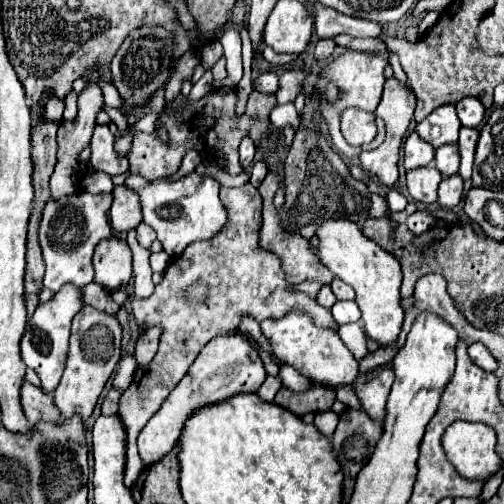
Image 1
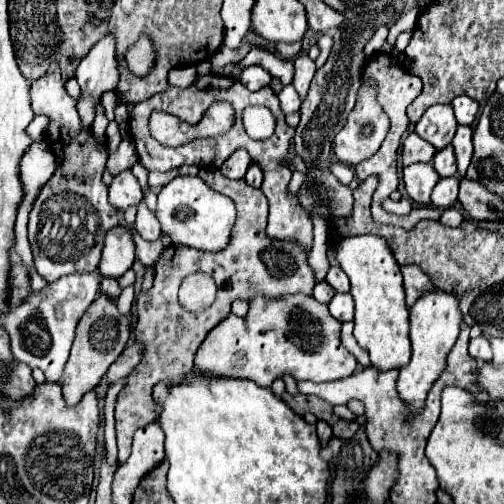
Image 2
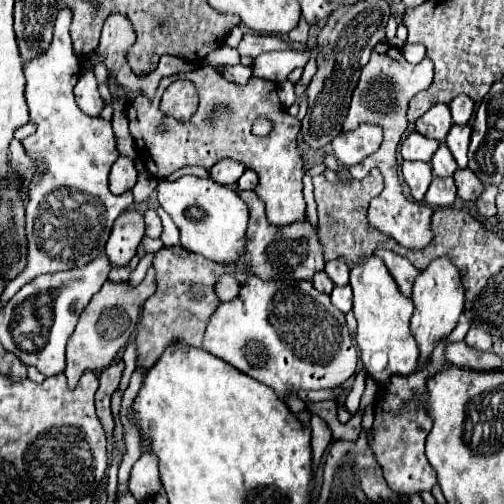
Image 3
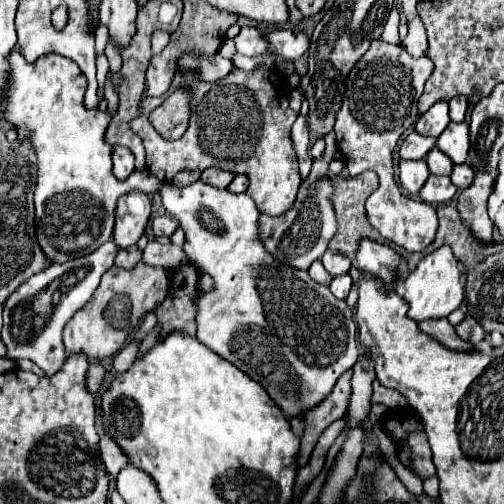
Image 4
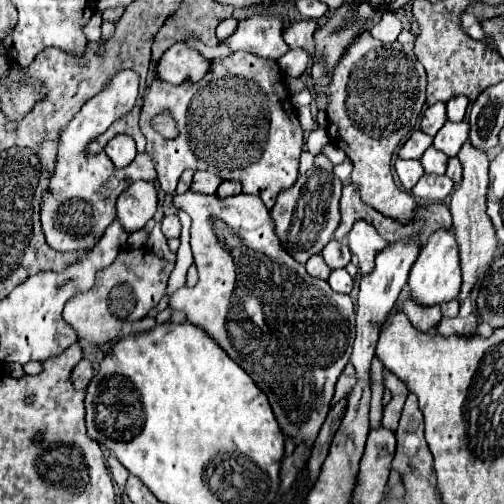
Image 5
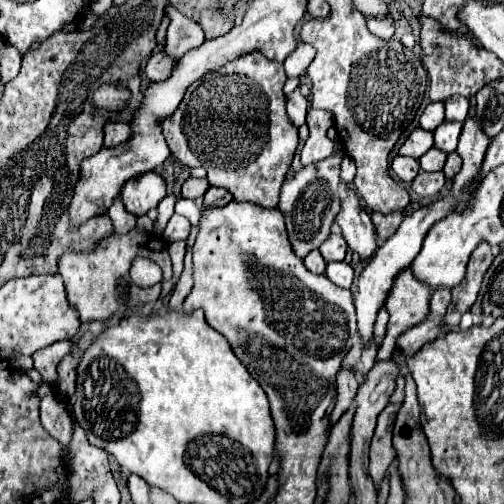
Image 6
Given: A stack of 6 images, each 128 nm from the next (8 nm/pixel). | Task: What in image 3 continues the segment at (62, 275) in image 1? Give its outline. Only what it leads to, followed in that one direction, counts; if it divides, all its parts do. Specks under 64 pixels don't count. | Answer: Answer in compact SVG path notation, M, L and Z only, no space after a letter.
M60 10L56 24L54 24L54 40L48 52L36 60L30 60L24 64L24 74L26 74L26 100L28 100L28 110L30 110L30 122L38 126L36 134L28 136L22 144L28 150L28 154L36 160L44 160L48 166L46 174L40 174L32 180L30 184L30 202L26 206L26 240L28 240L28 264L22 274L18 274L8 288L4 290L4 304L32 278L40 274L52 274L60 270L72 270L78 266L84 266L92 262L96 256L104 252L110 228L114 220L128 208L132 206L132 192L126 192L124 196L112 196L108 190L108 174L112 162L118 158L116 150L116 138L112 132L112 124L102 120L102 118L90 118L86 116L72 94L72 88L76 86L76 80L81 75L81 62L74 56L72 50L72 40L68 32L70 24L70 14L68 10Z

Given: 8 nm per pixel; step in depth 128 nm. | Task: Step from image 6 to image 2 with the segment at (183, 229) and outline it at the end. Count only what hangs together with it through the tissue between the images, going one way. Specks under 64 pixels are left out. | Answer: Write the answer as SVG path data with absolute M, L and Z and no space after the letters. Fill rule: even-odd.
M136 162L136 164L131 169L134 176L136 176L139 184L141 185L143 193L148 189L148 170L140 164L140 162ZM146 202L138 208L136 230L144 240L158 240L160 238L160 224L156 224L156 216L152 210L148 210Z

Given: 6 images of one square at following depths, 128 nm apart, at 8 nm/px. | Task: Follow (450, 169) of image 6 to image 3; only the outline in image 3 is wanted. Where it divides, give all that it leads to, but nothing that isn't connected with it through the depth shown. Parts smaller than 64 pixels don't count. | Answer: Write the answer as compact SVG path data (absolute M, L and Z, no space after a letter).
M470 168L466 170L456 170L454 172L454 180L456 180L456 188L458 188L458 196L466 202L476 202L484 190L484 184L470 172Z

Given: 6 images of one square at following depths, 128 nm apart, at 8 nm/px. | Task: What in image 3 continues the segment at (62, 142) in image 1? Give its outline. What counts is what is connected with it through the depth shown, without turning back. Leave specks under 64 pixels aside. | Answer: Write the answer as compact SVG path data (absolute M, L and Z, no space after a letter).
M120 14L110 16L110 18L104 22L104 28L102 28L102 36L100 36L100 44L98 44L98 48L96 48L92 54L86 56L82 68L84 68L84 70L94 70L94 66L96 66L98 62L104 62L108 74L114 76L116 84L118 84L128 96L132 96L132 94L138 92L138 90L144 90L146 96L154 96L154 94L156 94L156 88L158 88L158 82L160 82L164 76L178 74L178 72L184 72L184 70L192 68L188 62L182 62L180 58L162 56L156 72L151 72L144 78L138 77L136 74L132 74L132 70L128 68L128 62L126 62L126 52L128 52L128 48L132 46L132 40L134 40L134 32L132 32L132 24L128 24L128 18L126 18L126 16L120 16Z

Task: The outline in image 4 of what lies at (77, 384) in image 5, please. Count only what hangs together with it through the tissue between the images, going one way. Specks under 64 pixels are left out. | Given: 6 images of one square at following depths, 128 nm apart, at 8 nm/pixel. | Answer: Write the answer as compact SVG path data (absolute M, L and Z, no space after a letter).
M98 362L90 364L90 370L88 370L86 380L88 380L88 390L90 390L92 394L98 394L98 392L102 390L104 376L106 376L106 368L104 368L102 364L98 364Z

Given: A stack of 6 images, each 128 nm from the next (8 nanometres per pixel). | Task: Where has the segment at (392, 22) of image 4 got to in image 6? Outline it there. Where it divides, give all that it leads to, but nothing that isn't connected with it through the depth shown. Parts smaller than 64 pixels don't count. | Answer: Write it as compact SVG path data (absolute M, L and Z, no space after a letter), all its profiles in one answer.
M368 18L368 30L384 40L390 40L394 36L394 24L390 18Z

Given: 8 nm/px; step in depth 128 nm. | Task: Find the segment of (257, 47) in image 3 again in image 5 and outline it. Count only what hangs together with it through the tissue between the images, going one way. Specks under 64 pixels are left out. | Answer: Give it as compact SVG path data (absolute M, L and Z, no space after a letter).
M315 20L296 22L296 24L288 26L288 28L284 28L284 42L290 46L290 50L302 48L312 56L312 52L314 52L312 36L314 36L317 27L318 24Z

